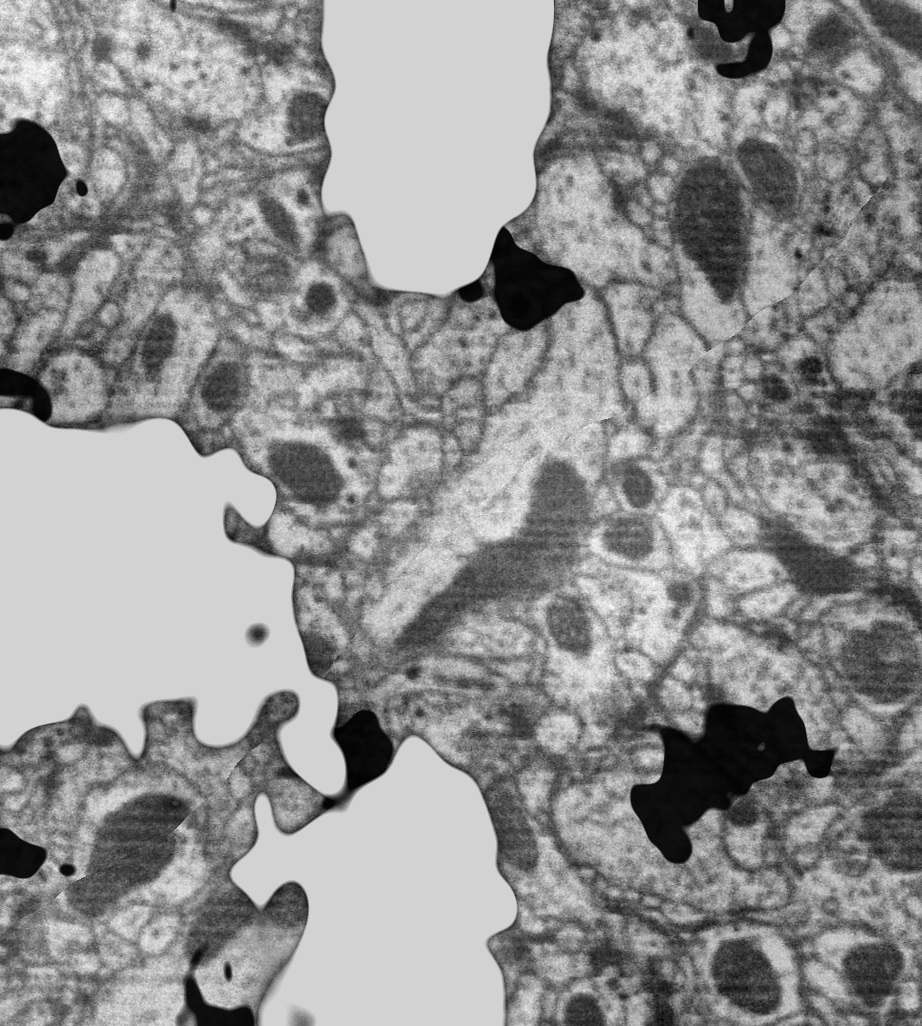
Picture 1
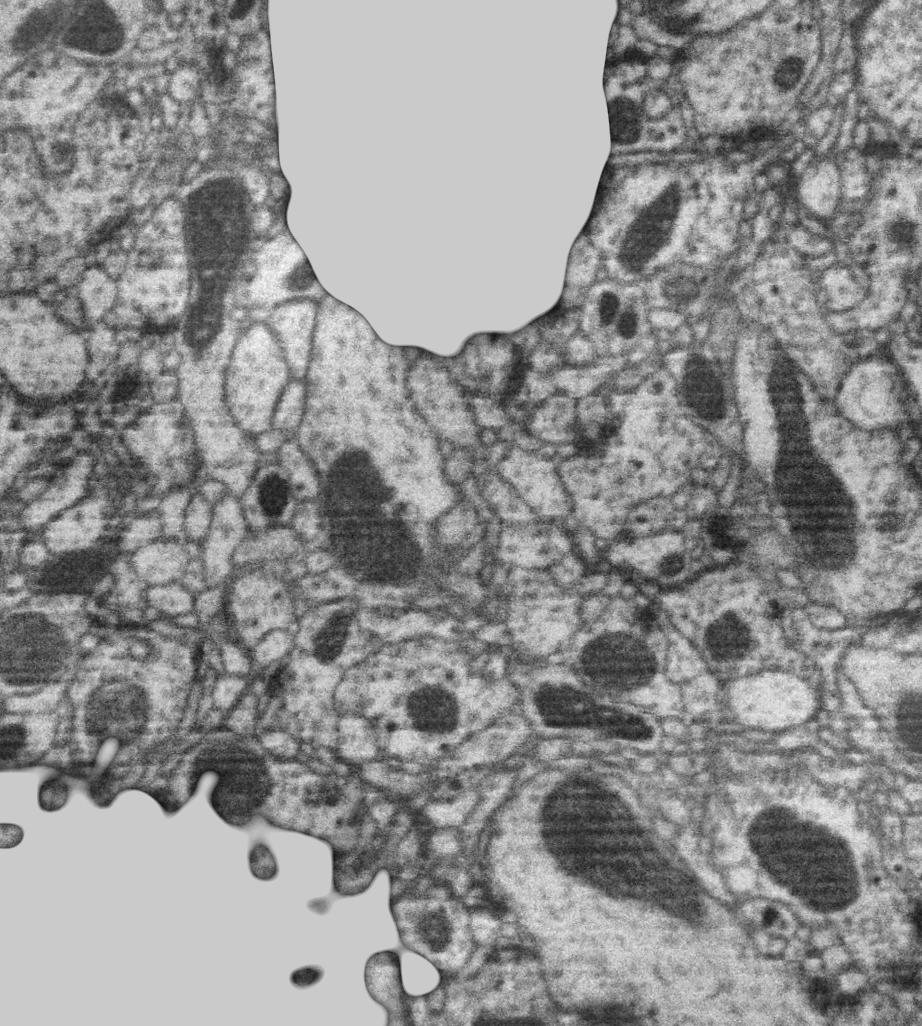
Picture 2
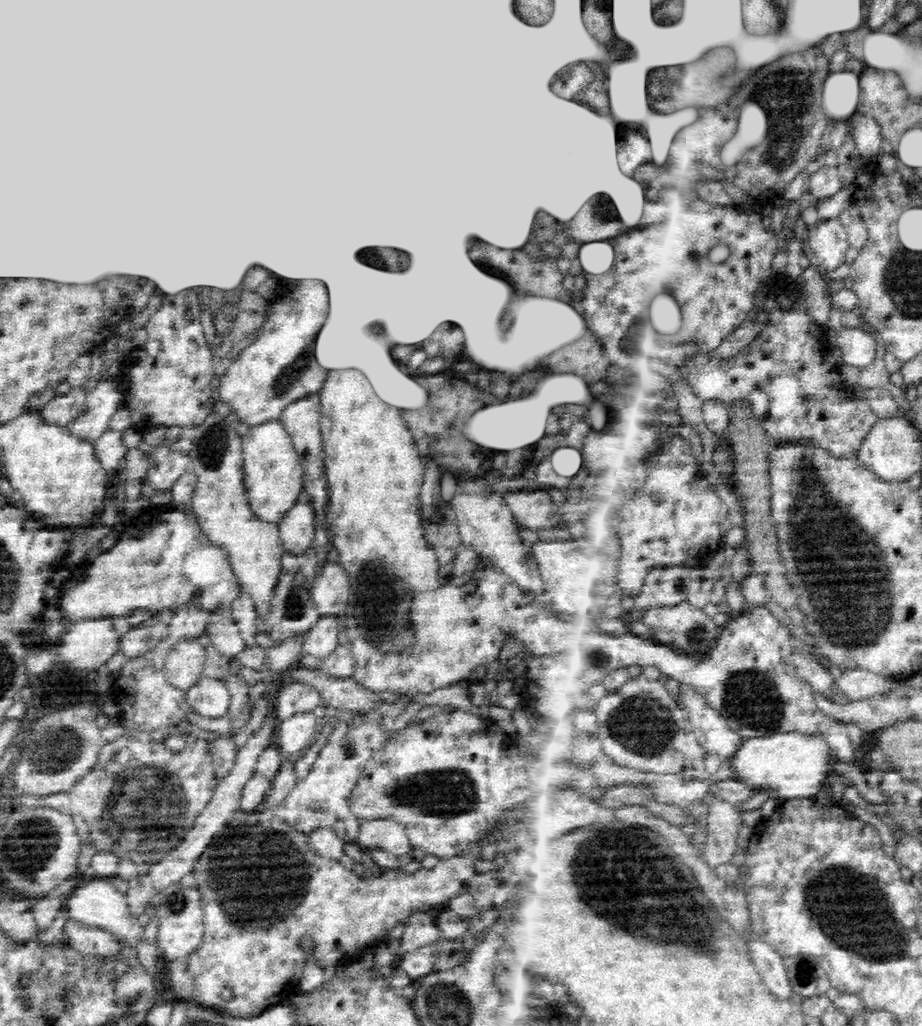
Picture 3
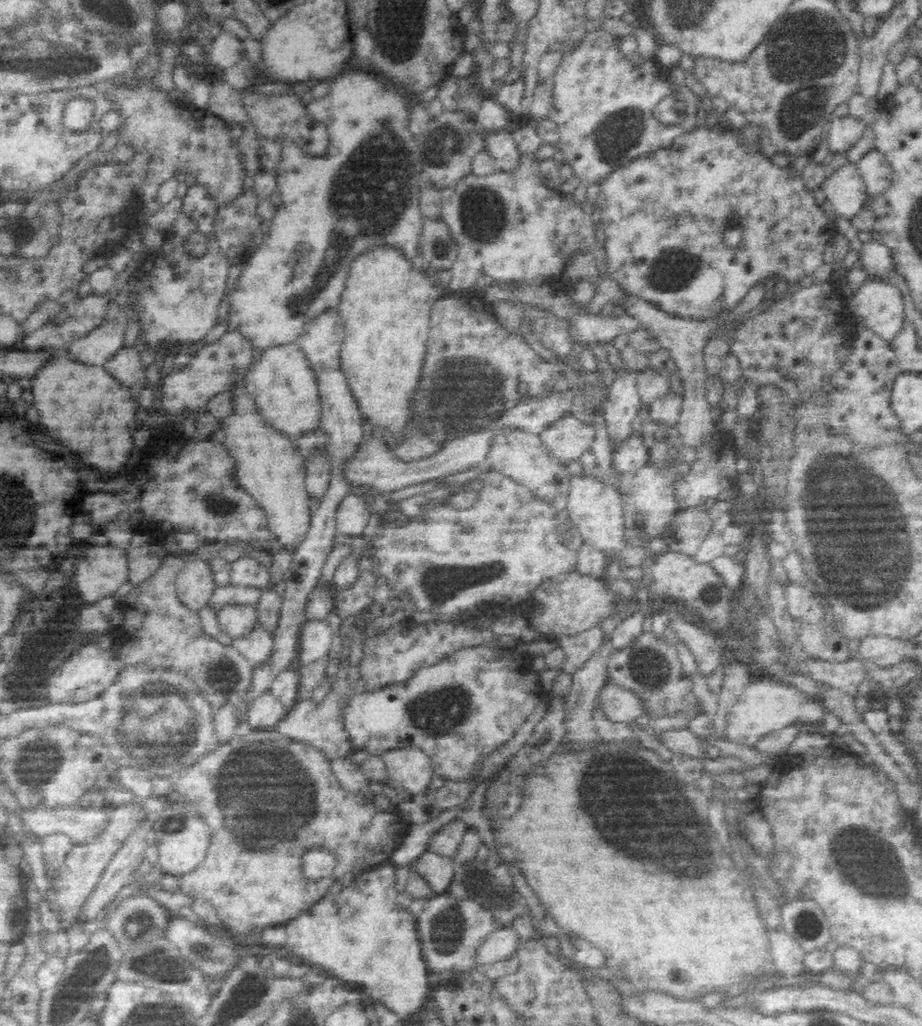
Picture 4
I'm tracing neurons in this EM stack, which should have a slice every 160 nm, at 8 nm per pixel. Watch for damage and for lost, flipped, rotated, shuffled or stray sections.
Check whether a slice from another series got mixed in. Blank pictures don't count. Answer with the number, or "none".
none

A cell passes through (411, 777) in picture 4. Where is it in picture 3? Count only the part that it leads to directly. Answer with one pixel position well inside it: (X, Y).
(386, 834)

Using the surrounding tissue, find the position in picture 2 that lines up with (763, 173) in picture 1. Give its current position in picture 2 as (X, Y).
(168, 182)

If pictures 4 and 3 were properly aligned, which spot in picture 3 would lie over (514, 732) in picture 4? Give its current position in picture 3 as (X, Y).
(502, 808)

